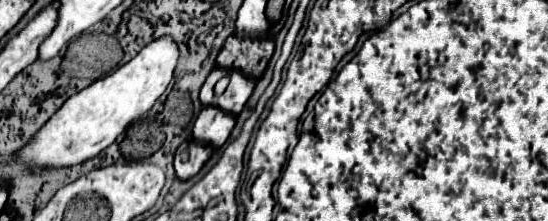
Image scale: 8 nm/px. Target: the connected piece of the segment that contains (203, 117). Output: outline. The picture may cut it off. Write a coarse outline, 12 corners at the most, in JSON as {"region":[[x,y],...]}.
{"region":[[201,109],[193,123],[199,143],[221,147],[235,127],[223,109]]}

